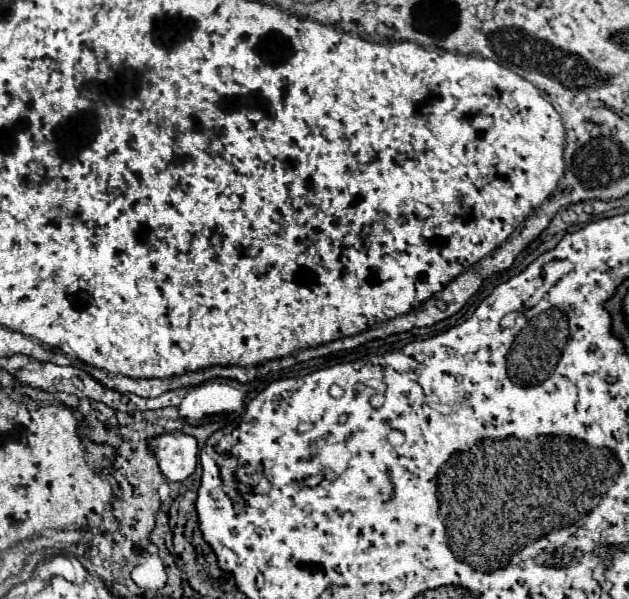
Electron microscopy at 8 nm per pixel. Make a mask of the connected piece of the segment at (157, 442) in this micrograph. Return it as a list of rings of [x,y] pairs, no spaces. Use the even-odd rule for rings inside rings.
[[[162,433],[148,439],[148,451],[156,455],[160,471],[170,481],[188,479],[198,463],[198,441],[192,435]]]

